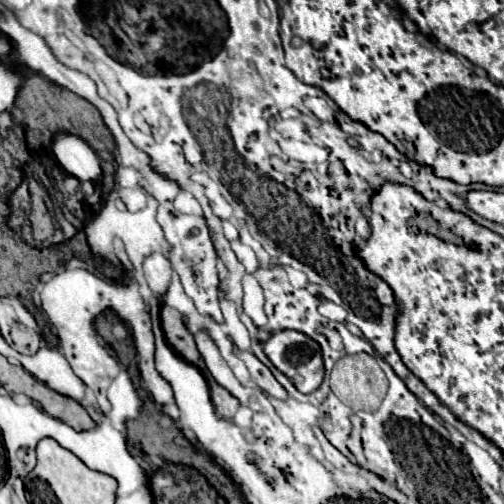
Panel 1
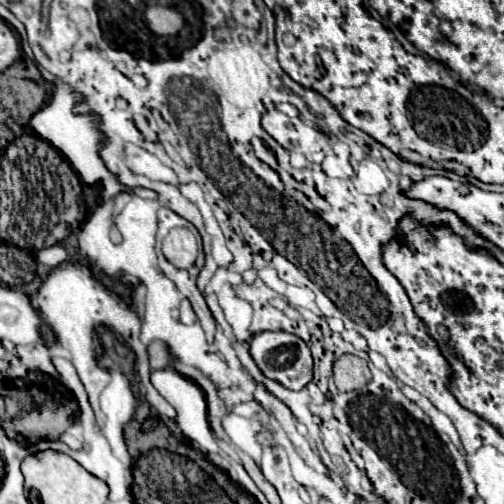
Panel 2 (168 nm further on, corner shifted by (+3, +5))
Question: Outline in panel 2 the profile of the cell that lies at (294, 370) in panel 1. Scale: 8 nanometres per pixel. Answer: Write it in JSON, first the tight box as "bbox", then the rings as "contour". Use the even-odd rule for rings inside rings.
{"bbox":[250,331,312,391],"contour":[[[264,331],[252,337],[250,341],[250,355],[254,359],[254,363],[258,365],[258,369],[272,381],[282,383],[286,389],[298,391],[304,385],[308,385],[312,381],[312,355],[310,349],[306,347],[306,343],[292,335],[292,333],[284,333],[284,331]]]}

